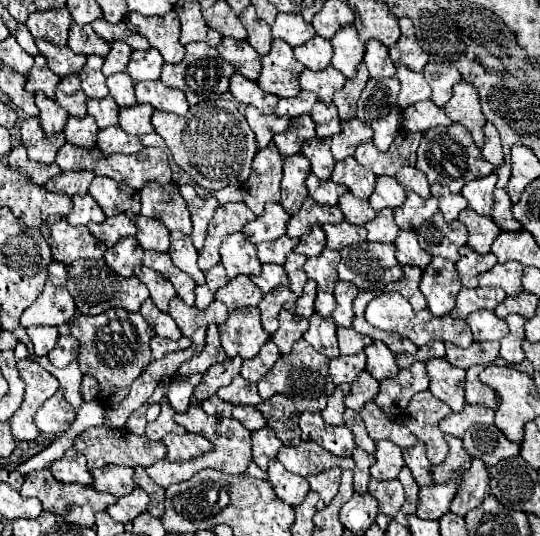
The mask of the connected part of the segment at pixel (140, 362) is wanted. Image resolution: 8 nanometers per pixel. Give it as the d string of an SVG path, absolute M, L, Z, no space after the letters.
M114 308L98 316L80 314L70 322L70 334L80 342L80 356L78 356L80 372L94 376L98 380L100 392L96 400L104 408L118 406L118 402L122 402L128 396L134 378L138 378L140 372L152 362L150 338L154 336L154 330L138 312Z

